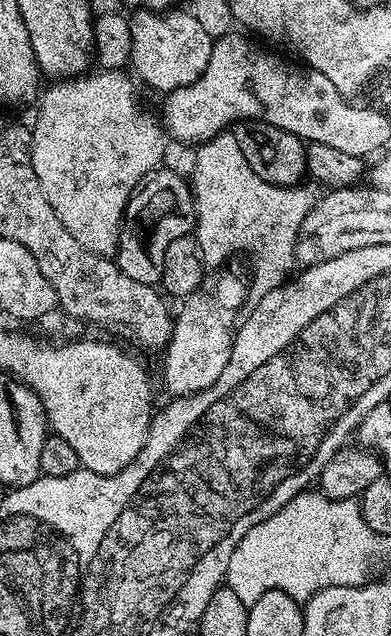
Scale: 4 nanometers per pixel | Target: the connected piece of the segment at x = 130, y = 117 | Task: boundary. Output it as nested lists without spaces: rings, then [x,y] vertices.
[[[104,69],[99,72],[100,73],[92,73],[89,77],[79,75],[67,79],[60,79],[55,83],[49,84],[52,85],[49,89],[47,86],[47,88],[43,90],[42,96],[38,101],[40,110],[36,113],[36,129],[34,125],[34,128],[31,130],[32,143],[30,148],[32,151],[32,166],[38,175],[38,183],[46,195],[50,207],[54,207],[58,219],[62,219],[66,231],[70,231],[70,235],[74,235],[74,239],[78,239],[78,243],[82,243],[82,247],[86,247],[95,253],[112,255],[115,254],[116,247],[120,244],[120,227],[124,220],[124,209],[128,206],[128,200],[130,200],[132,194],[136,192],[136,186],[163,162],[160,160],[164,157],[166,133],[162,128],[161,122],[157,120],[157,118],[155,121],[155,119],[140,106],[140,101],[136,98],[136,89],[132,86],[131,79],[127,77],[127,72],[119,69]]]

